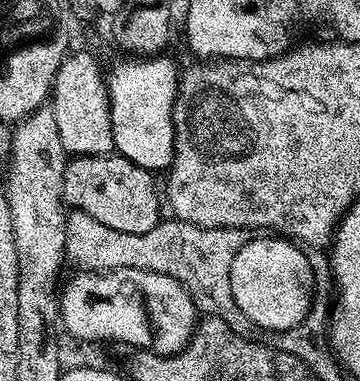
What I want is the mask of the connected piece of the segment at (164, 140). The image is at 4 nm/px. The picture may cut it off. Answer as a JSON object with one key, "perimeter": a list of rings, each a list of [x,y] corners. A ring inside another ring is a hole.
{"perimeter":[[[125,58],[122,64],[113,68],[113,73],[108,73],[107,83],[109,86],[109,109],[111,110],[111,126],[113,127],[113,146],[120,155],[128,158],[135,166],[145,168],[147,171],[157,174],[159,170],[168,169],[173,163],[173,103],[177,96],[137,96],[137,58]]]}

